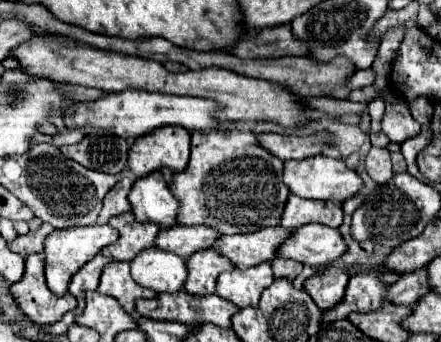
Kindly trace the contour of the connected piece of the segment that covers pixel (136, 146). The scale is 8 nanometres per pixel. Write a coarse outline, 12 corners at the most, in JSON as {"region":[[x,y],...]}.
{"region":[[164,126],[128,150],[136,178],[160,168],[182,172],[190,132]]}

